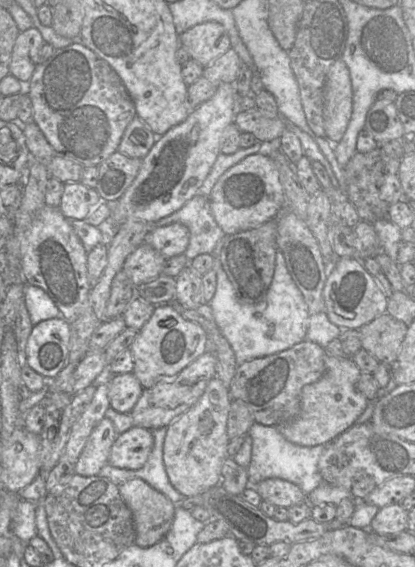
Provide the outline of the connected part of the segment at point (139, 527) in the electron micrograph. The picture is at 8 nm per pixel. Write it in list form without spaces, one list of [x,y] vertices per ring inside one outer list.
[[[140,478],[118,485],[120,494],[133,514],[135,544],[150,547],[171,528],[175,504]]]

